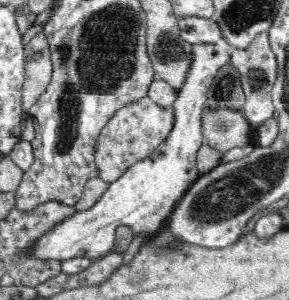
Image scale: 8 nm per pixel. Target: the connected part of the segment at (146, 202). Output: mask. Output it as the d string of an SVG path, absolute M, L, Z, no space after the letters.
M203 43L193 45L192 49L193 61L176 94L174 122L168 138L147 159L135 161L117 182L109 185L92 207L63 220L51 233L41 237L33 245L33 254L41 258L59 258L61 261L73 258L95 260L113 252L114 233L119 225L128 225L135 234L143 231L148 238L160 231L177 202L201 177L196 157L199 147L204 143L201 127L203 107L215 75L230 61L229 50L225 45Z

